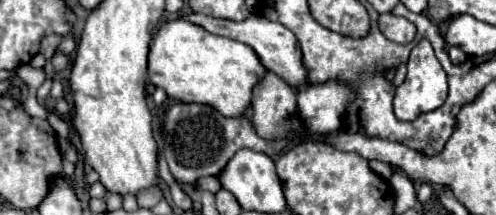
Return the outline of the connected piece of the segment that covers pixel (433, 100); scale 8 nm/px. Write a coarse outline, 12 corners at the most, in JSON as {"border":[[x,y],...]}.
{"border":[[428,39],[416,43],[394,115],[414,121],[448,95],[448,79]]}

